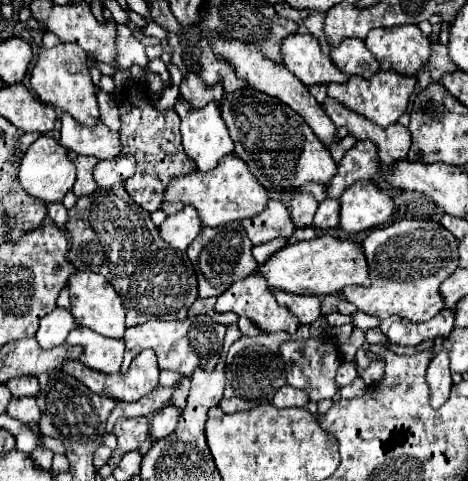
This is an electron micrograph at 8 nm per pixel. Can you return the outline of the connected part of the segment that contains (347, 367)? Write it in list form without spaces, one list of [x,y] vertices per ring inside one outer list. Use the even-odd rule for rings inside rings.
[[[342,362],[342,364],[338,366],[338,372],[336,372],[336,384],[338,384],[340,388],[352,384],[356,378],[358,378],[358,374],[356,374],[354,364],[350,364],[350,362]]]

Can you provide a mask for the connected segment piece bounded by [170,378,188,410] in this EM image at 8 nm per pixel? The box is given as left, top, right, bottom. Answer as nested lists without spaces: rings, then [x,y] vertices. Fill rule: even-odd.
[[[184,378],[182,384],[180,384],[180,388],[174,390],[170,402],[172,402],[178,410],[184,410],[184,406],[186,406],[186,398],[188,398],[188,378]]]

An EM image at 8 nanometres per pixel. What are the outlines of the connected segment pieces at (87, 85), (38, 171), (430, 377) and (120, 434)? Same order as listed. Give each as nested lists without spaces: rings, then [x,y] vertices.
[[[58,44],[50,50],[42,48],[38,62],[30,74],[30,86],[44,104],[68,112],[74,120],[78,120],[84,126],[96,126],[100,122],[100,110],[96,100],[96,86],[92,84],[86,66],[86,56],[88,54],[76,44]]]
[[[40,136],[24,154],[22,164],[20,164],[20,184],[22,188],[44,202],[62,202],[66,192],[72,190],[74,180],[76,180],[76,168],[74,162],[68,158],[66,148],[62,148],[54,138],[50,136]]]
[[[442,350],[440,354],[436,354],[432,358],[426,380],[430,386],[430,404],[432,404],[432,408],[440,408],[448,400],[450,388],[452,388],[452,376],[450,376],[450,368],[448,368],[446,350]]]
[[[118,418],[114,434],[118,438],[118,448],[114,450],[114,460],[118,462],[122,454],[138,450],[140,444],[148,438],[148,420],[146,418]]]

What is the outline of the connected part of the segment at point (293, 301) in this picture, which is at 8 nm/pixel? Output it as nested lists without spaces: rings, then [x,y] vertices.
[[[272,292],[280,306],[288,308],[294,316],[298,316],[300,324],[312,324],[320,316],[322,298],[316,296],[292,296],[288,292]]]

